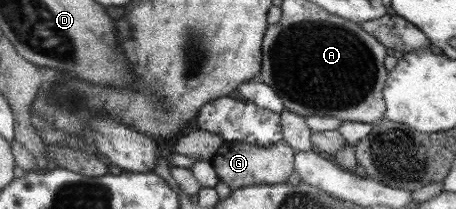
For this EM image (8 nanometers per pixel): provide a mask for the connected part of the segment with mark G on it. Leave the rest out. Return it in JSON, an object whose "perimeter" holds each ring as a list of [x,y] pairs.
{"perimeter":[[[284,140],[269,147],[258,147],[243,142],[225,142],[210,161],[220,177],[220,182],[228,184],[232,191],[245,186],[286,183],[295,171],[295,152]]]}

